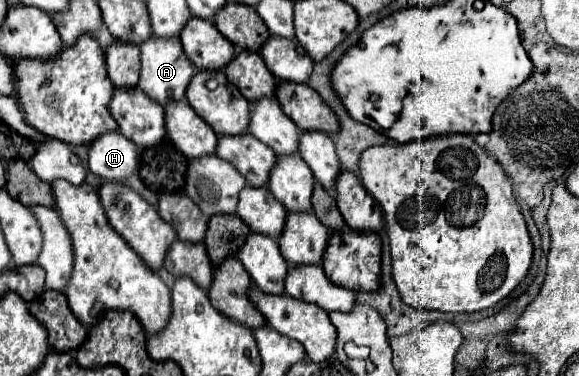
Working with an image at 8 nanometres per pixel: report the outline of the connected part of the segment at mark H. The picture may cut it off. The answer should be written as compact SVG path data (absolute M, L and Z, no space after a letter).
M119 129L89 145L89 169L105 181L125 181L137 171L137 145L127 141Z

